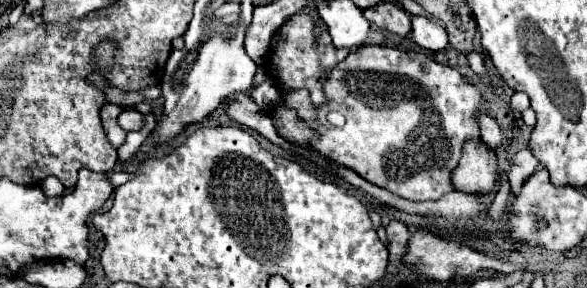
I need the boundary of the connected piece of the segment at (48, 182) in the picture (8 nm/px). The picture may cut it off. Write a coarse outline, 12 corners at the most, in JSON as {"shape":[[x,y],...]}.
{"shape":[[45,177],[41,189],[47,197],[63,195],[65,187],[57,177]]}

